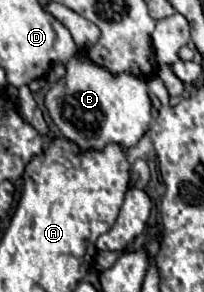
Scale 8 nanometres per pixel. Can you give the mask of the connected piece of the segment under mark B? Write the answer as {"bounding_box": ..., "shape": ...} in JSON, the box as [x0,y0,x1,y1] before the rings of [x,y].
{"bounding_box":[46,55,152,151],"shape":[[[78,55],[66,65],[66,77],[46,93],[46,107],[62,135],[74,141],[82,151],[102,151],[108,143],[118,143],[128,151],[142,139],[152,119],[152,103],[144,79],[126,73],[112,77],[104,67]]]}

